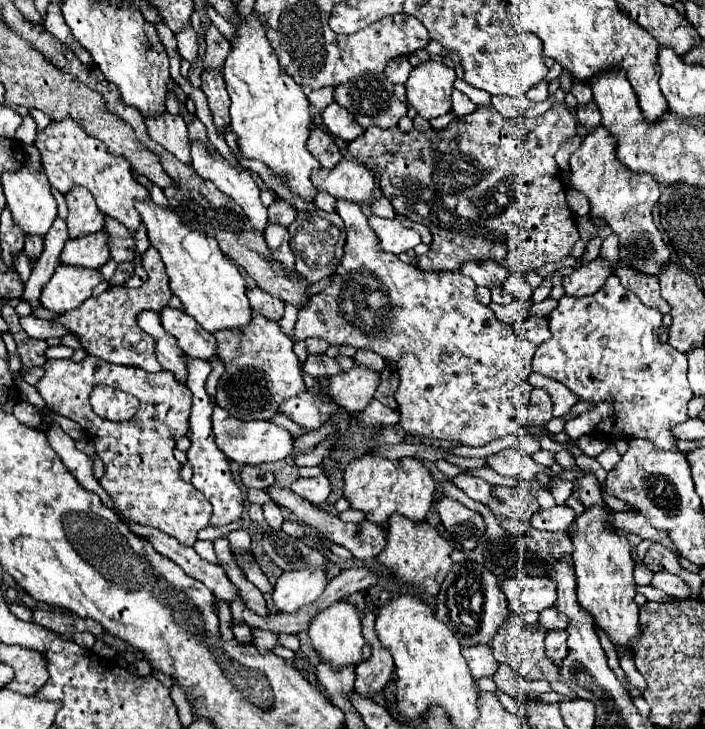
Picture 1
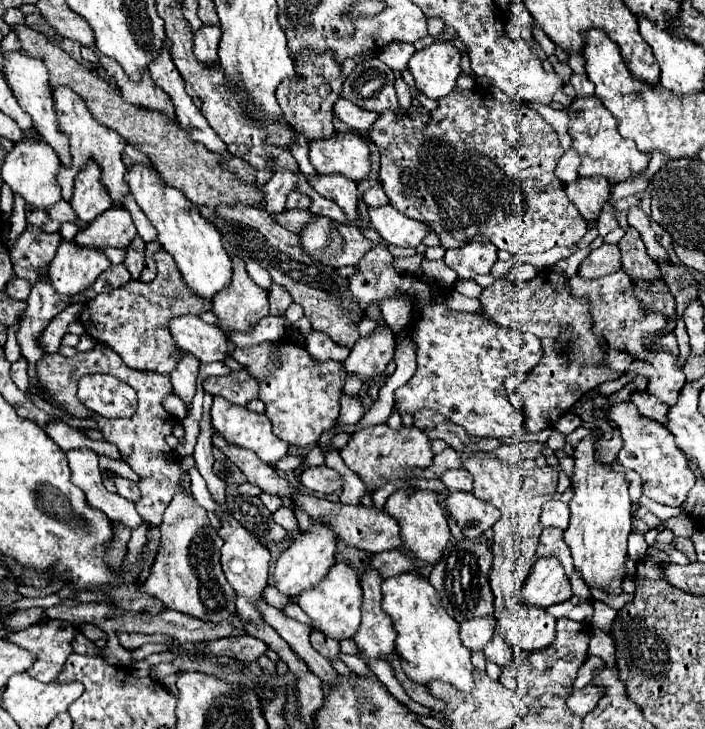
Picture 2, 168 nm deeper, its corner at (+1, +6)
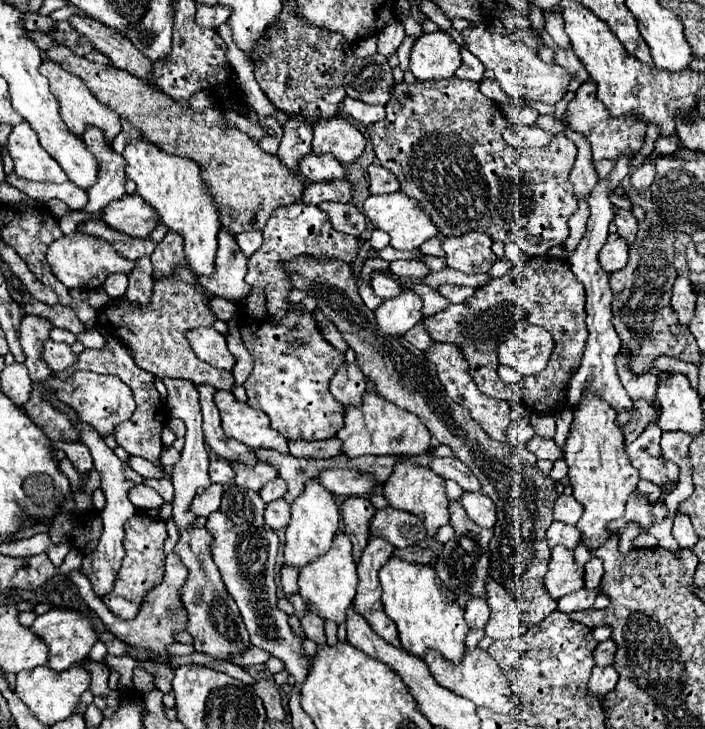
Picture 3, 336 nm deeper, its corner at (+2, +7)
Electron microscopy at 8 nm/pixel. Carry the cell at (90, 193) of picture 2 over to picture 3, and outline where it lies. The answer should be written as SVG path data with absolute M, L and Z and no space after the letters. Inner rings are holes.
M89 128L83 134L85 146L89 146L89 152L93 152L95 160L99 162L97 182L93 188L87 190L89 202L85 204L83 212L97 214L101 212L109 202L119 200L125 194L125 160L121 154L117 154L109 144L105 144L101 132L97 128Z

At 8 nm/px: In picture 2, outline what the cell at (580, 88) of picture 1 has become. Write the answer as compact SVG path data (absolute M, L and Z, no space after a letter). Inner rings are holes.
M568 51L568 65L574 73L584 73L584 57L580 55L580 51Z

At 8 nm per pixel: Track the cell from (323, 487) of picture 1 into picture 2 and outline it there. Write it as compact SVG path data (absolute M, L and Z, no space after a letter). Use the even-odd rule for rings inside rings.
M326 465L306 469L306 471L300 475L300 483L302 483L308 491L312 491L312 493L322 493L322 495L330 495L330 493L334 493L336 489L342 489L342 477L340 477L334 469L326 467Z

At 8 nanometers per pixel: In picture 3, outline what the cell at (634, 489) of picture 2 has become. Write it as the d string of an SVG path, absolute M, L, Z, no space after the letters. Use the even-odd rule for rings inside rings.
M631 522L629 528L625 528L621 534L619 534L619 552L621 554L629 554L633 550L633 542L635 538L641 534L641 526L637 526L635 522Z

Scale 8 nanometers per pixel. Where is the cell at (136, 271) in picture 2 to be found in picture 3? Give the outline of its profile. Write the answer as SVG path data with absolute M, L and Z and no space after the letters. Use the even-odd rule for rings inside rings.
M141 256L135 260L135 268L133 272L129 272L129 290L127 290L127 298L129 300L139 300L141 304L145 304L153 292L153 264L149 260L149 256Z

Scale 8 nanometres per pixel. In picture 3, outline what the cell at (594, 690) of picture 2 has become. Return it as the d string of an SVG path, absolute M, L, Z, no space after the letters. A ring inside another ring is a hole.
M607 666L607 668L593 668L593 674L589 678L589 694L591 696L605 696L607 692L611 692L617 684L617 678L619 674L615 672L613 666Z

